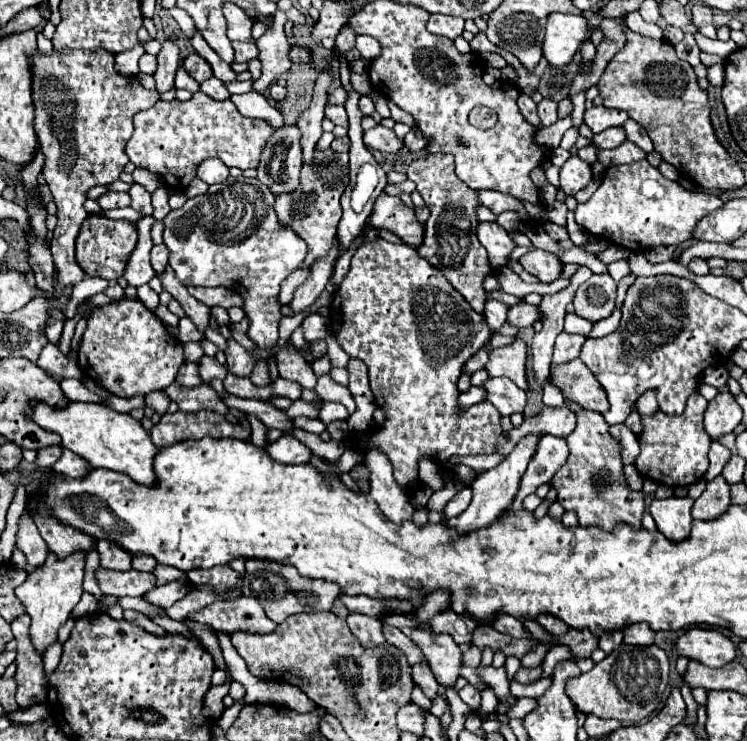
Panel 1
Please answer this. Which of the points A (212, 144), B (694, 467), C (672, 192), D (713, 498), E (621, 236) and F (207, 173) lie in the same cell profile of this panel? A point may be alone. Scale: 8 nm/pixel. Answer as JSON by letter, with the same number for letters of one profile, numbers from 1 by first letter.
{"A":1,"B":2,"C":3,"D":4,"E":3,"F":5}

